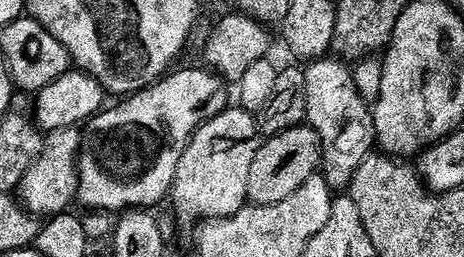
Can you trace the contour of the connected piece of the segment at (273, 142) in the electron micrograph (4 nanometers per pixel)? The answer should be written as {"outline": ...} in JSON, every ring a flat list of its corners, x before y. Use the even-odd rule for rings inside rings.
{"outline":[[305,124,275,137,267,137,259,144,256,159,252,159,252,171,248,171,248,198,258,207,280,203,315,177,321,163,322,145,313,129]]}

